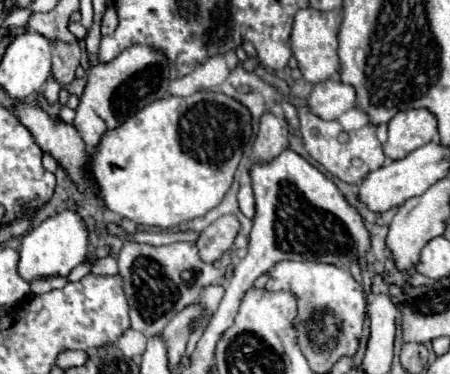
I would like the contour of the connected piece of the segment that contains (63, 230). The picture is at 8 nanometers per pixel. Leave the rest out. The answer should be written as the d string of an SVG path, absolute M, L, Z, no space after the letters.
M62 210L22 236L22 246L18 250L20 252L18 272L28 282L50 276L68 276L72 268L76 268L86 260L86 250L88 250L88 230L82 218L72 210Z

